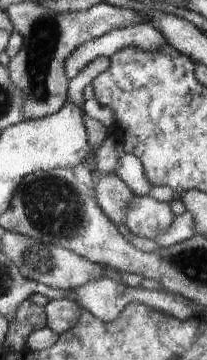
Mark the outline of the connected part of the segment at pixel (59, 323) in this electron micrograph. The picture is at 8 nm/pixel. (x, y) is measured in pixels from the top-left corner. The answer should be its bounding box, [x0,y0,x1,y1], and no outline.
[44,298,80,334]

